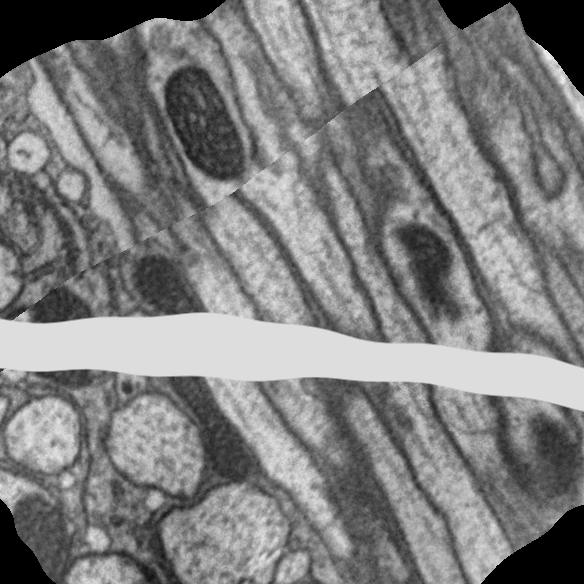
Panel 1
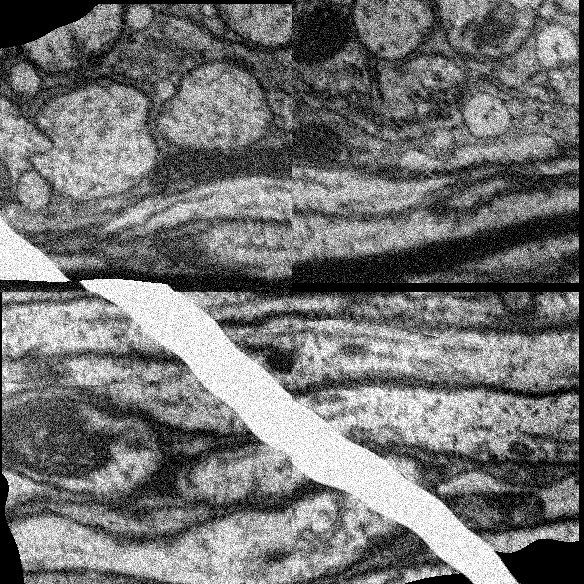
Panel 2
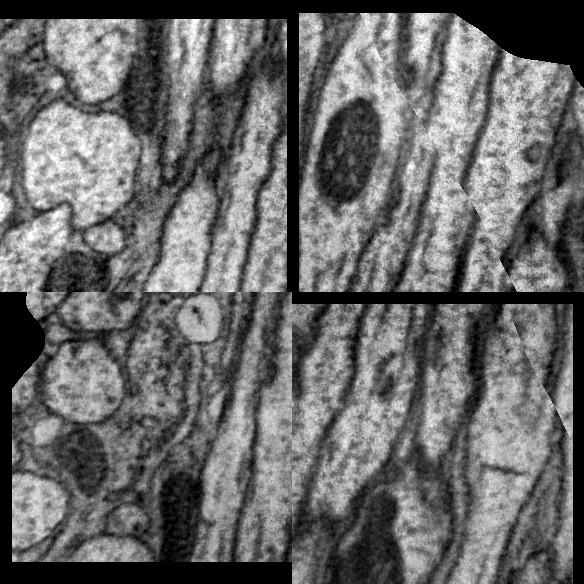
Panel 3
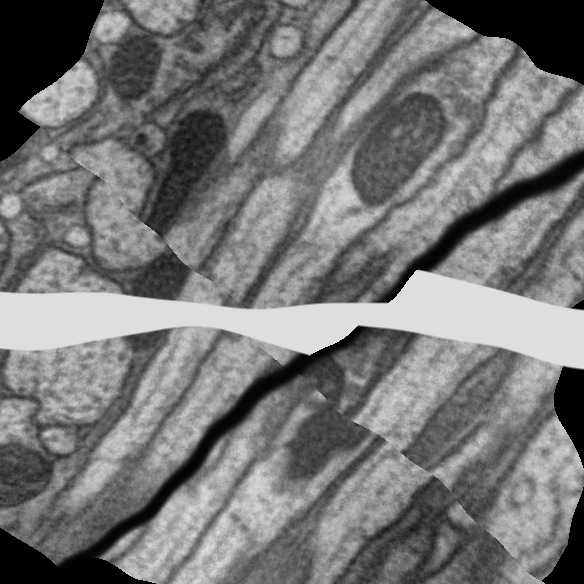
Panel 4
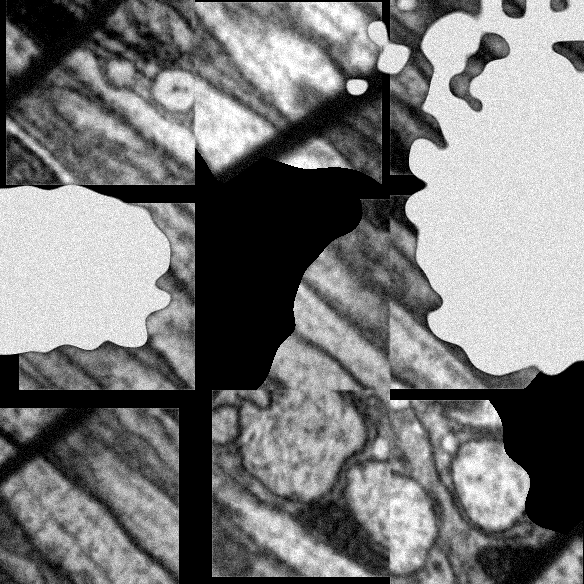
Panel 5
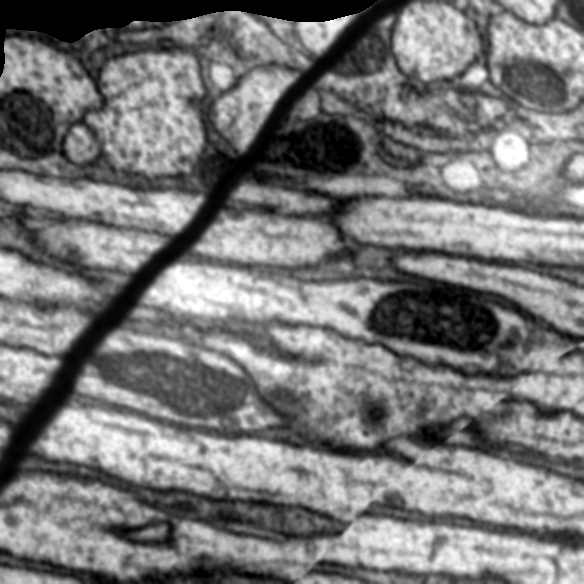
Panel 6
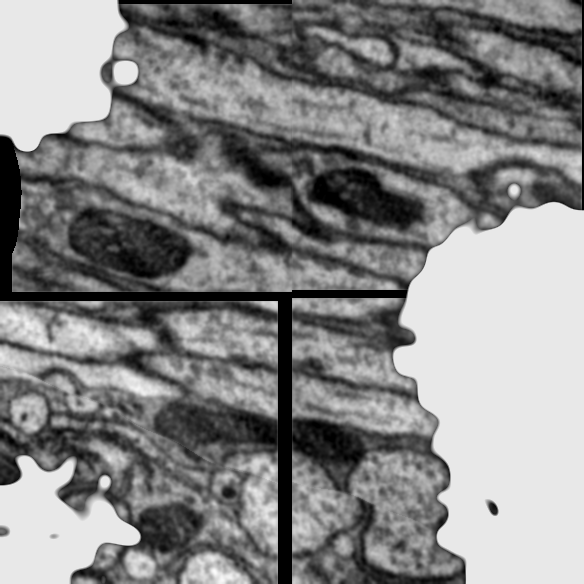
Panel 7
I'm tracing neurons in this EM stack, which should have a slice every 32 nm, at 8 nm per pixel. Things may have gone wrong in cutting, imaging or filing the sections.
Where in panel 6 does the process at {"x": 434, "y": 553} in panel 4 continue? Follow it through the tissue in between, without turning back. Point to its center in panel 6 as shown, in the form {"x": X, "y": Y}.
{"x": 157, "y": 534}

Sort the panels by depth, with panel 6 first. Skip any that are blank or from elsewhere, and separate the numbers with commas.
6, 4, 7, 1, 5, 2, 3

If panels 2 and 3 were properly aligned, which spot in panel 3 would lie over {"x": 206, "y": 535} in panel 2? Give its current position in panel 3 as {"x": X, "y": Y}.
{"x": 481, "y": 464}

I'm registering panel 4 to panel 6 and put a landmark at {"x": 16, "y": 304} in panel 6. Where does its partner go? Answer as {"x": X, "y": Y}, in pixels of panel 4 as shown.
{"x": 134, "y": 549}

